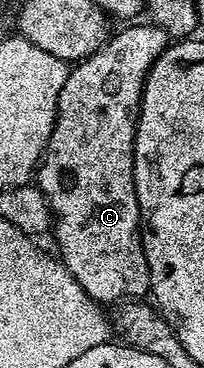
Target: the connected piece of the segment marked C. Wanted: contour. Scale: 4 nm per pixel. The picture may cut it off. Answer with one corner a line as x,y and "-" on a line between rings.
127,25
124,31
119,31
110,36
107,42
104,43
101,49
97,49
93,52
93,54
88,57
88,59
78,60
68,70
67,72
67,80
65,81
65,85
61,85
61,93
59,94
59,100
57,101
57,109
55,110
55,124
53,125
53,133
49,137
49,141
47,142
47,150
43,152
43,158
37,168
37,186
39,192
47,198
48,203
51,205
51,214
53,216
53,235
56,235
59,238
59,251
57,250
58,258
61,260
64,267
66,267
67,272
72,275
73,278
77,280
77,282
83,286
83,292
86,293
89,299
95,300
96,304
104,305
103,303
111,303
110,305
118,304
120,301
130,300
132,297
143,297
150,292
151,289
151,270
149,269
149,265
147,264
147,258
145,257
145,253
143,252
143,241
141,238
141,224
139,221
139,206
137,205
137,193
135,192
135,182
133,181
133,161
135,160
135,121
139,114
139,106
141,105
141,97
143,96
143,83
147,79
147,74
149,73
149,69
153,64
157,61
157,57
162,53
163,50
169,45
169,40
167,38
167,34
163,32
160,27
156,27
154,25
146,25
147,27
131,27
135,25

